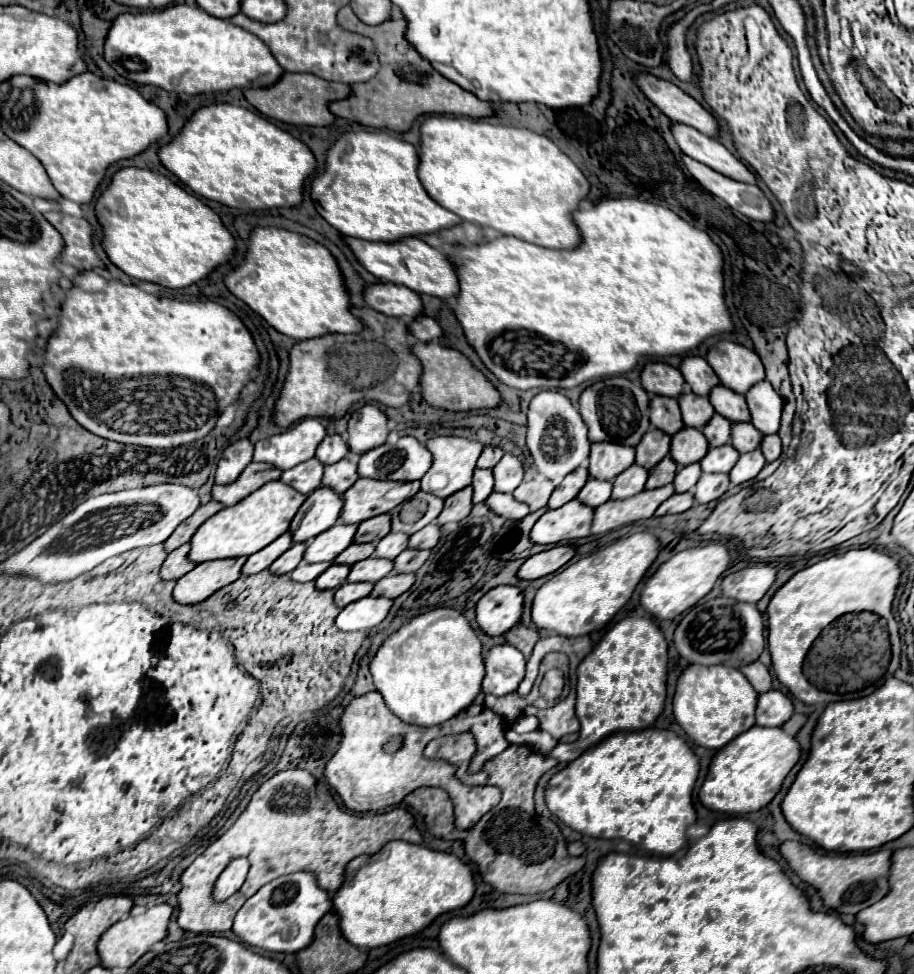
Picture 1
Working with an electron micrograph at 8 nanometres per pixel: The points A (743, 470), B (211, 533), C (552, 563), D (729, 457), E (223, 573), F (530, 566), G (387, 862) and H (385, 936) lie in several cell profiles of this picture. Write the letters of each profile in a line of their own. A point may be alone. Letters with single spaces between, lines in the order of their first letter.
A
B
C F
D
E
G H

